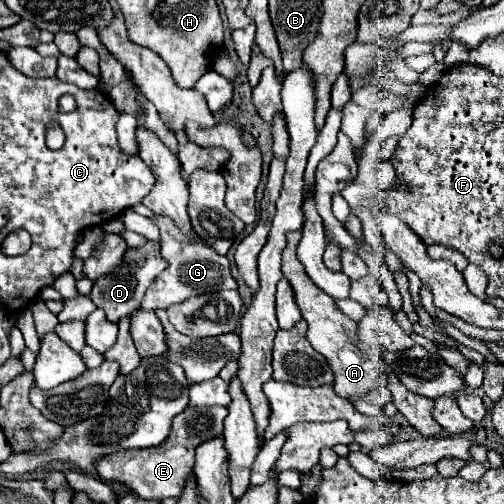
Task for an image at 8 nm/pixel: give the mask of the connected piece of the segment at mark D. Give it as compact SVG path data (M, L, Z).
M148 241L148 243L144 243L138 249L128 247L126 253L124 253L122 263L116 265L114 271L110 271L108 275L102 275L98 281L94 281L90 299L96 303L96 307L100 307L100 309L106 311L108 319L118 321L120 317L130 315L130 313L134 313L140 307L146 289L160 275L160 271L164 271L166 267L168 267L168 263L160 255L160 243Z

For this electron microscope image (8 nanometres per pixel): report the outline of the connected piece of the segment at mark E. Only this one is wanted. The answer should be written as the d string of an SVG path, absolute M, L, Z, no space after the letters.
M186 407L180 415L172 419L172 431L166 441L158 447L150 449L132 449L118 451L108 457L96 461L96 471L102 481L128 483L128 487L142 499L164 499L164 497L180 497L186 481L194 477L194 451L198 445L220 437L222 423L228 415L228 407Z

